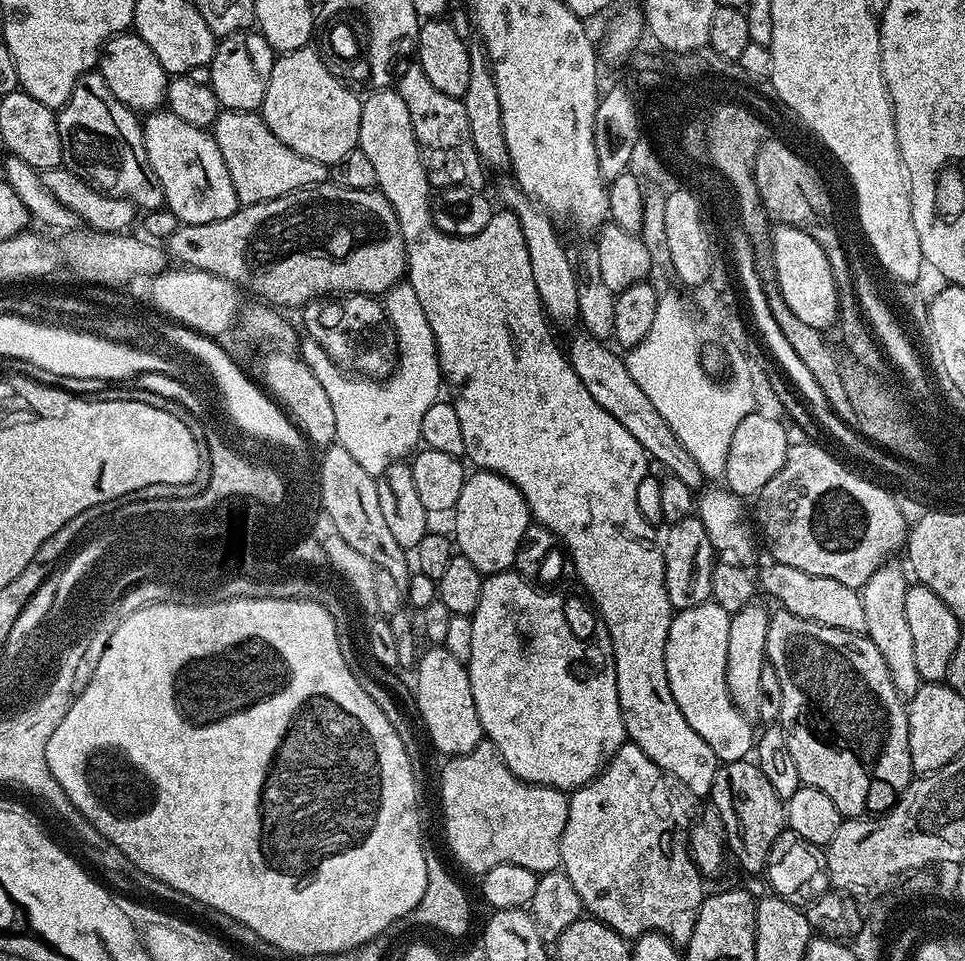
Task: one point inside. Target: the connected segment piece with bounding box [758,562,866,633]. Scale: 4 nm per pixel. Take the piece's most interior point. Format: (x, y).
(822, 600)

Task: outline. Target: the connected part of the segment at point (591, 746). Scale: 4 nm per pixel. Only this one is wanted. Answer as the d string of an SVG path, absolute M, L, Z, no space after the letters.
M515 570L495 572L493 576L487 577L482 586L482 598L478 598L478 606L471 614L474 634L466 667L470 678L470 690L474 694L474 706L478 710L478 718L484 735L498 750L498 754L506 762L508 769L527 784L541 784L547 788L558 788L561 792L571 793L599 776L601 768L611 760L617 748L625 743L626 733L618 702L612 639L608 633L608 627L604 625L604 619L583 595L580 595L581 597L563 596L560 592L548 591L552 590L541 590L535 583L525 580Z

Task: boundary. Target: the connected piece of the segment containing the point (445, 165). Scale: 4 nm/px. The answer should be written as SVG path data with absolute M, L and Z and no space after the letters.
M412 62L412 65L405 70L394 84L394 91L406 102L406 110L410 110L410 126L414 130L414 138L420 147L420 161L424 163L424 169L428 172L429 185L440 188L469 188L467 191L472 194L479 193L484 184L484 172L486 165L480 159L478 150L474 150L474 138L470 134L470 121L466 119L466 106L459 96L442 94L426 78L426 70L420 68L419 63Z

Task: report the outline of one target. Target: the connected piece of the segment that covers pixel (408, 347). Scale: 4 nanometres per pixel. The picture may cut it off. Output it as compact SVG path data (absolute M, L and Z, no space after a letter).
M401 282L384 293L382 303L396 332L398 345L398 363L392 369L392 375L369 378L349 374L330 359L318 342L307 338L301 339L298 349L299 357L314 370L314 378L318 378L330 397L336 427L335 443L348 451L366 474L375 477L380 476L386 466L401 463L417 451L421 443L422 417L442 396L442 373L440 360L436 357L434 334L430 322L426 322L426 314L422 314L418 294L414 294L407 282Z

